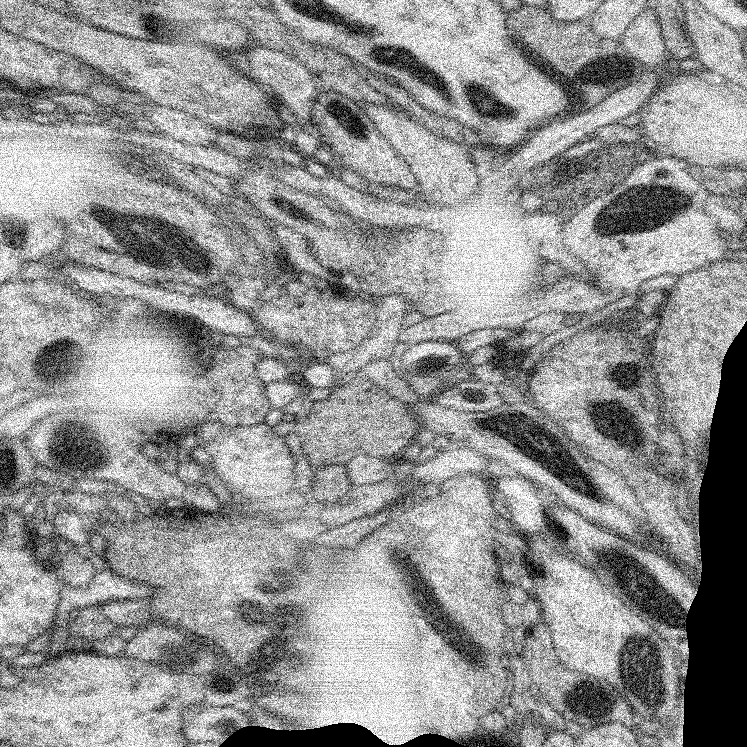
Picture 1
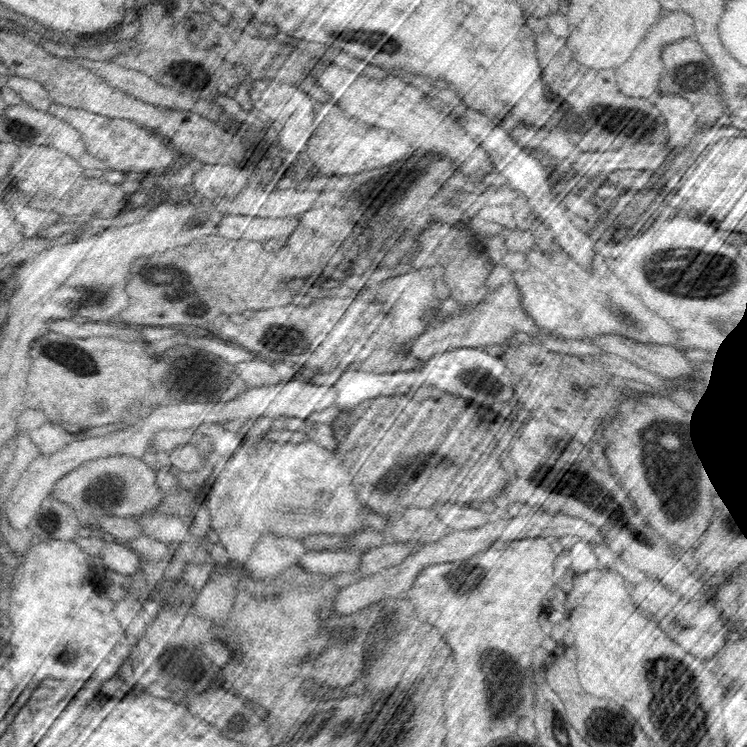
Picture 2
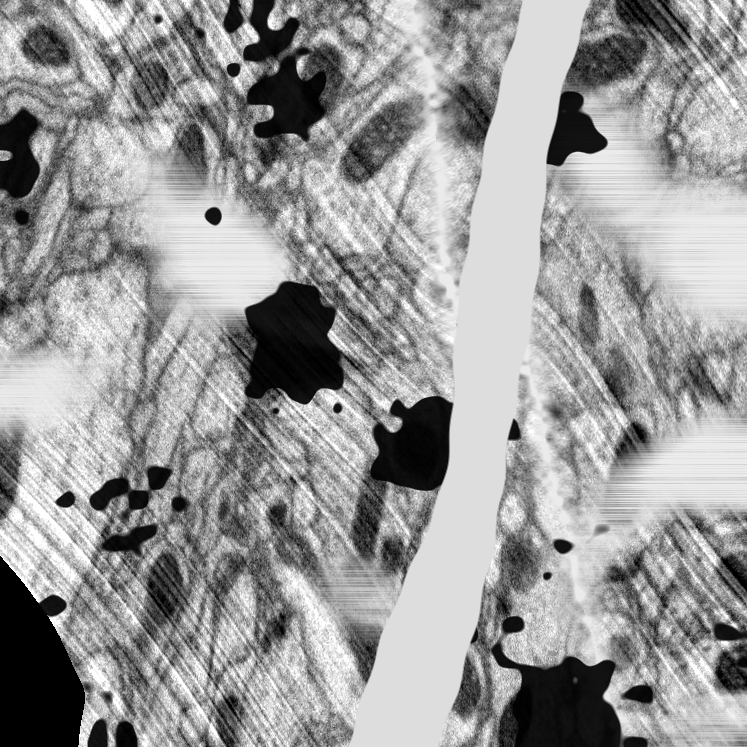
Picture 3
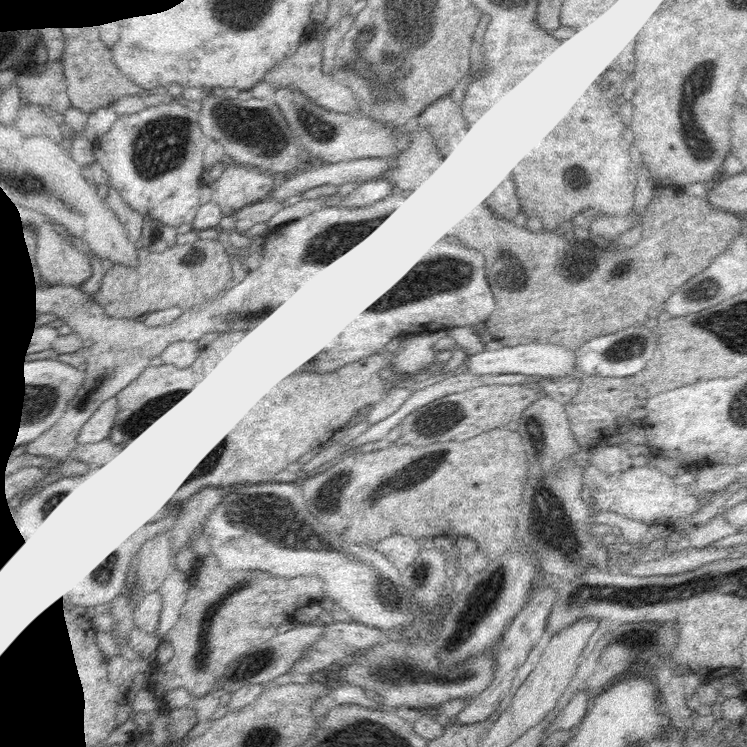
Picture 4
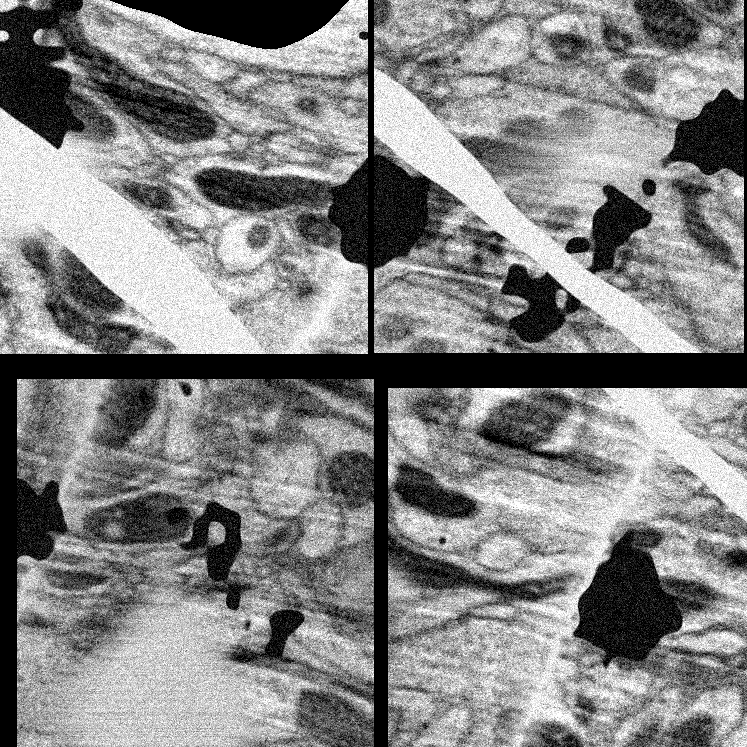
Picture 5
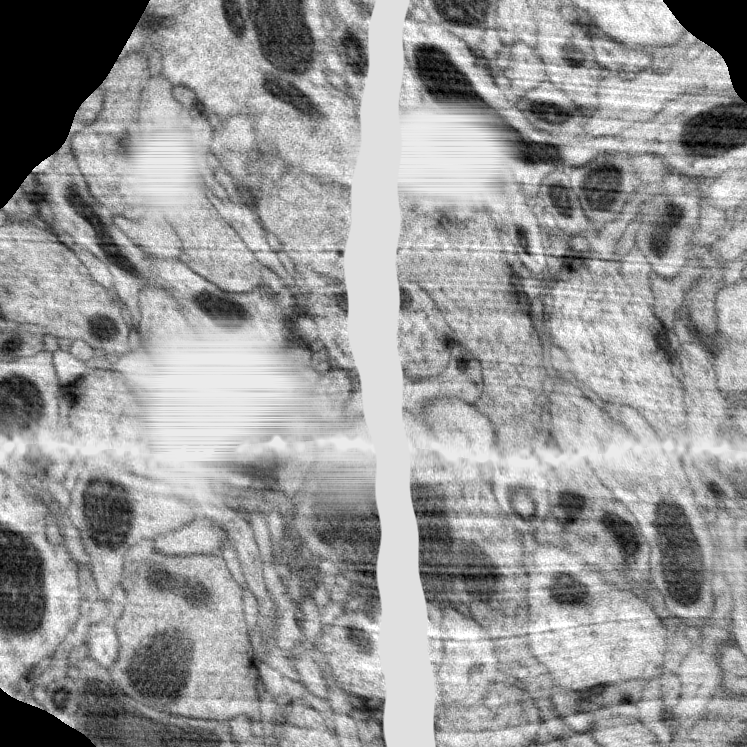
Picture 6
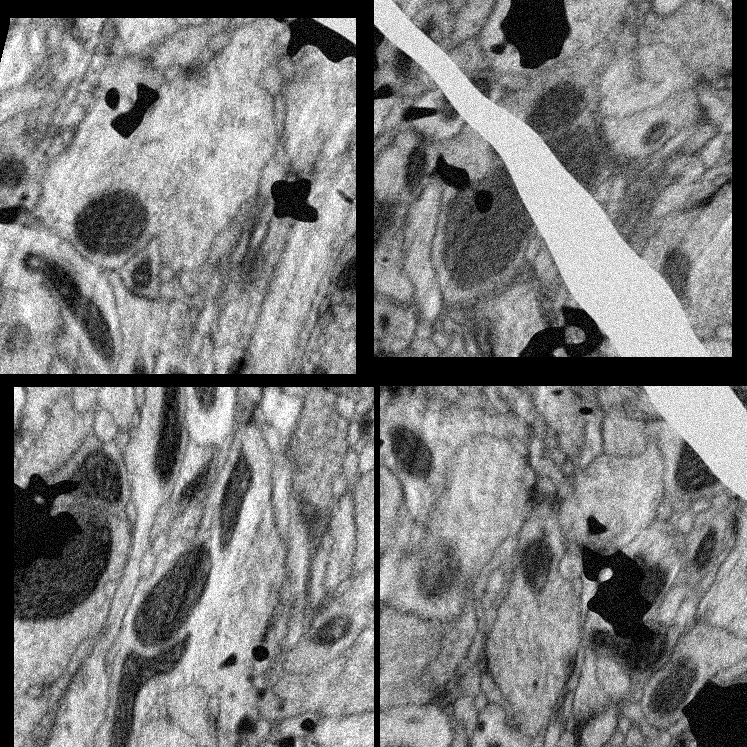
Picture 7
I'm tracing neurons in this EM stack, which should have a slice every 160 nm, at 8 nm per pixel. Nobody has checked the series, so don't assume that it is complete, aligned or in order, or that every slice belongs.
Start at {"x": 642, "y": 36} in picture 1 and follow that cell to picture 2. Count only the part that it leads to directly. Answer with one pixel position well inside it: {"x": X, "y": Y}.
{"x": 680, "y": 119}

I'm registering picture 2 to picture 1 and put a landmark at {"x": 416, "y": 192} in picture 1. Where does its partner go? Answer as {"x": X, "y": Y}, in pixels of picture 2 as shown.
{"x": 435, "y": 179}

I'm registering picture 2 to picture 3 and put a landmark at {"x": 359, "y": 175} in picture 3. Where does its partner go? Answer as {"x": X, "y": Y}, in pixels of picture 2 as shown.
{"x": 589, "y": 302}

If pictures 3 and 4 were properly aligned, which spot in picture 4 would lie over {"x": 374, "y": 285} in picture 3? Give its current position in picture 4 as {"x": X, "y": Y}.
{"x": 620, "y": 409}

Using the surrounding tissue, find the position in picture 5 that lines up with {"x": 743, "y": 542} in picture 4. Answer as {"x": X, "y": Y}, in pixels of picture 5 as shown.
{"x": 276, "y": 574}

